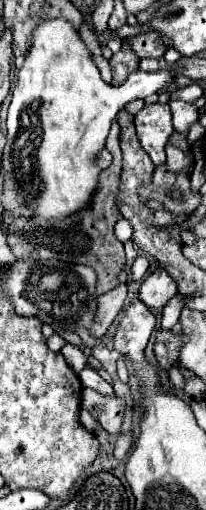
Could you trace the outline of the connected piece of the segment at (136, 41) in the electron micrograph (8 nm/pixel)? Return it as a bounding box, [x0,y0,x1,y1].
[128,31,168,59]

